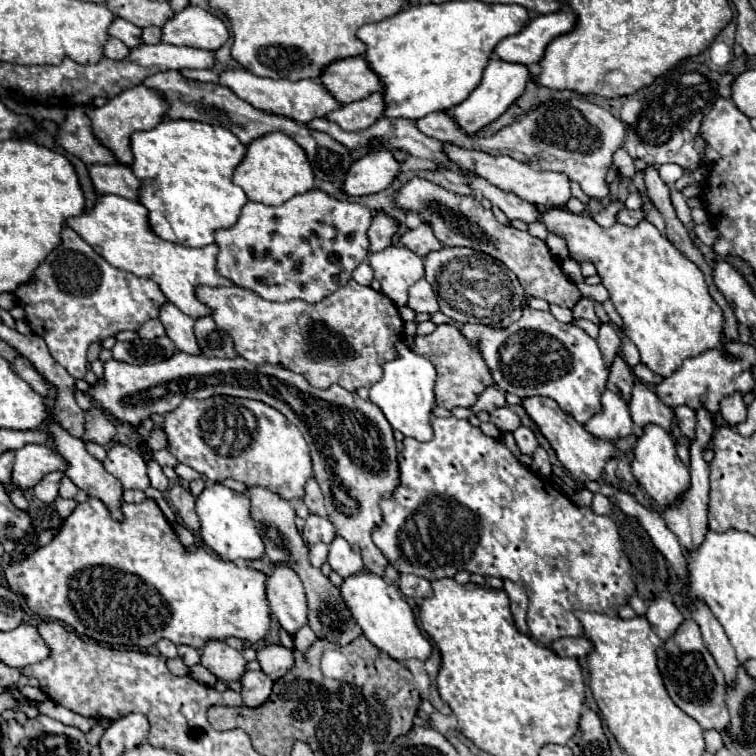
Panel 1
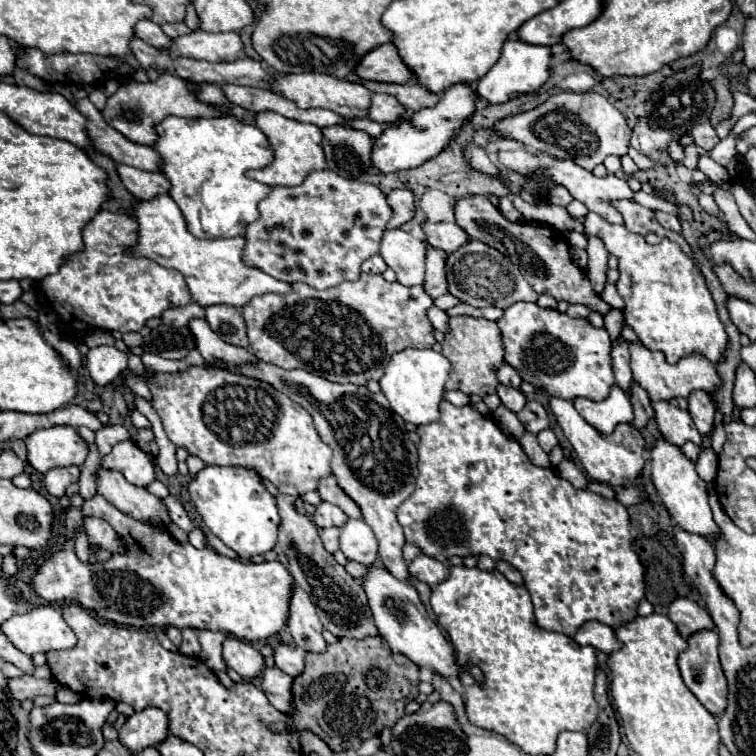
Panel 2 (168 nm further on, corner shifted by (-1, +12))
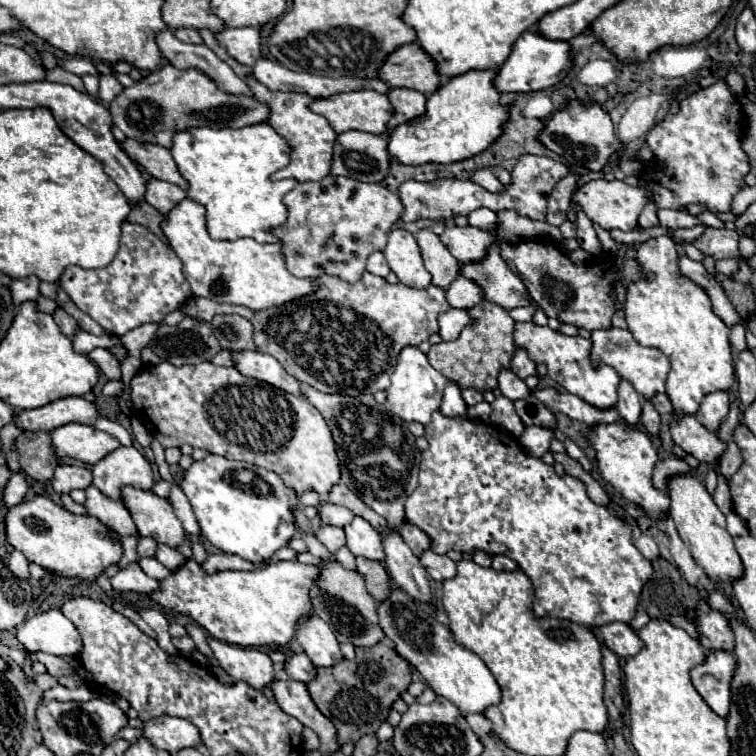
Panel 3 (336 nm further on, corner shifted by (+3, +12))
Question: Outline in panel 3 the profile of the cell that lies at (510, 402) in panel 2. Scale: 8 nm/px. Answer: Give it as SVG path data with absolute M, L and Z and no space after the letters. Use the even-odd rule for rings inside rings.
M504 370L504 372L500 372L500 376L498 376L498 386L500 386L500 390L502 390L502 394L506 396L506 398L510 398L510 400L520 400L520 398L526 398L528 394L530 394L530 388L526 386L526 382L524 380L520 380L512 370Z

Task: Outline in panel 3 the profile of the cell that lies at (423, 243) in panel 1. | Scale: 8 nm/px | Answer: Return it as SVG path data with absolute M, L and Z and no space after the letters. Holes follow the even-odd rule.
M446 226L444 234L440 236L450 254L460 260L462 264L472 264L484 260L488 254L488 248L492 246L494 238L474 226Z

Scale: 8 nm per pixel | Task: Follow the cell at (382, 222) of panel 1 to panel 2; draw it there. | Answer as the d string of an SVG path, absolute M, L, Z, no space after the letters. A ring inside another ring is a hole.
M392 190L388 196L388 204L392 208L392 218L388 220L386 228L400 228L404 222L412 220L414 216L414 196L410 190Z

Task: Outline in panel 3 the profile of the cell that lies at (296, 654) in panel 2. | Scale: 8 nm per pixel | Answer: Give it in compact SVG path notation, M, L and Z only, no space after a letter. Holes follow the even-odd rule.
M302 652L302 654L294 654L288 662L286 662L286 674L292 680L300 680L300 682L312 682L316 678L316 666L310 662L310 658Z

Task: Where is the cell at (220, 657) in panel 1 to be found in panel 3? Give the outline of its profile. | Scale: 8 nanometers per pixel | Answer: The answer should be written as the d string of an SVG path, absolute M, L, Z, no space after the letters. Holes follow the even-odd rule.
M208 636L208 646L212 648L216 662L234 680L244 680L256 690L262 690L274 682L274 664L268 654L254 648L230 646L210 636Z

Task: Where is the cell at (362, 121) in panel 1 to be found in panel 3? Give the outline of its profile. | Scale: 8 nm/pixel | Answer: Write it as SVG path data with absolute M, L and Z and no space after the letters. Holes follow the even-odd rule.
M390 88L390 102L394 104L394 116L390 120L390 128L406 124L408 120L420 118L426 108L426 96L408 88Z

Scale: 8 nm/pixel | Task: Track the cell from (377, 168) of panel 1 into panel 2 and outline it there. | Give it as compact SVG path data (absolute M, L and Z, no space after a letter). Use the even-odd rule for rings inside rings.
M454 84L442 94L442 100L434 108L422 108L414 112L410 120L404 120L394 128L384 130L382 136L374 140L372 146L372 168L378 170L380 174L408 170L440 154L454 138L454 130L460 128L474 112L474 98L476 94L468 88L468 84Z

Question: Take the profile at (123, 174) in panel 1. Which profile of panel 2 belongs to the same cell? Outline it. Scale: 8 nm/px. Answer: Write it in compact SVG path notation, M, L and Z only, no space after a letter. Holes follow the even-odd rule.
M118 164L116 170L126 190L134 194L138 200L150 200L158 194L168 192L170 188L170 182L160 172L146 172L146 170L126 166L126 164Z

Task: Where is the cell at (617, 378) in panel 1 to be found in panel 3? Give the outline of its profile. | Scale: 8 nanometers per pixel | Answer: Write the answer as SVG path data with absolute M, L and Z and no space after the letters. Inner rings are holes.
M644 402L644 406L642 406L642 420L640 422L642 422L642 426L646 428L646 432L650 436L658 436L658 432L660 432L660 416L658 416L656 408L650 402Z

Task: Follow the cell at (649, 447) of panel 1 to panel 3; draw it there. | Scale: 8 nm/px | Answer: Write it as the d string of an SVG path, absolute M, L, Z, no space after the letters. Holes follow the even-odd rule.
M674 476L670 478L670 518L676 524L676 530L690 550L696 564L706 572L706 576L714 582L734 582L744 576L742 560L734 548L734 538L726 530L726 520L720 508L714 504L706 486L698 482L694 476Z

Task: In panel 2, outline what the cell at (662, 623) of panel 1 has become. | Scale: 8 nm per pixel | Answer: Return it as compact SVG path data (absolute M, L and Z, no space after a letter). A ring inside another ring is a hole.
M682 596L680 600L672 600L672 604L668 604L668 618L676 624L676 630L684 638L688 638L690 634L694 634L702 628L714 626L710 614L686 596Z

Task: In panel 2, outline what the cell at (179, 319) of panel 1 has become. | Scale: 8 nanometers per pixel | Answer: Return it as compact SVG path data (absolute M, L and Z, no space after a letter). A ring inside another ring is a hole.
M204 318L190 320L188 328L190 328L190 332L196 340L198 352L204 356L206 362L222 360L222 362L228 362L228 364L244 364L244 362L256 360L256 356L252 356L248 350L226 344L220 336L216 336Z

